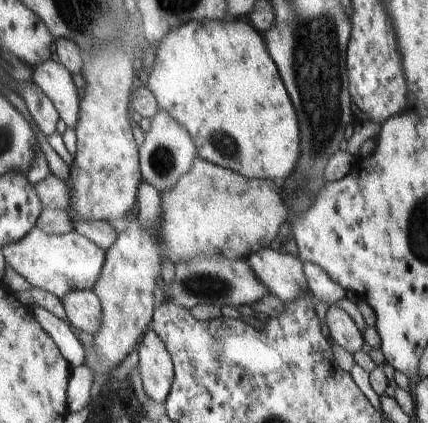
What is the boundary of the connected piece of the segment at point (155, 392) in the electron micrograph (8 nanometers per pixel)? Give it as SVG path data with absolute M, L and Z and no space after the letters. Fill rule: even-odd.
M149 328L141 338L137 354L145 394L163 405L166 402L174 377L173 361L167 352L166 345Z

